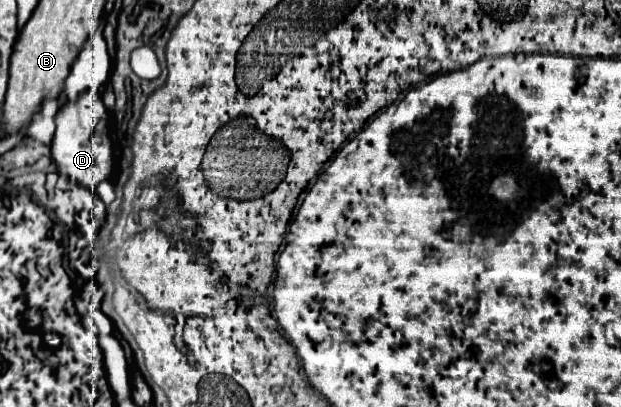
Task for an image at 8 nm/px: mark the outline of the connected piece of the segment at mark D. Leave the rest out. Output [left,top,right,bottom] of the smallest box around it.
[51,91,113,193]

